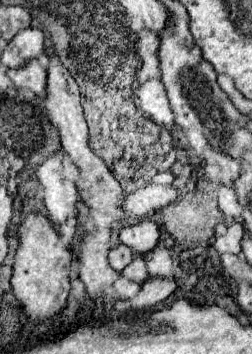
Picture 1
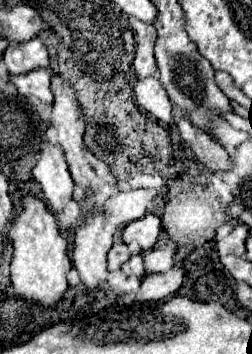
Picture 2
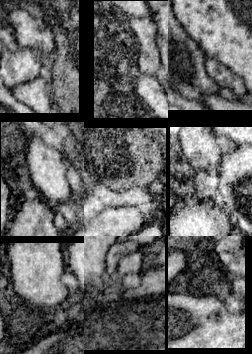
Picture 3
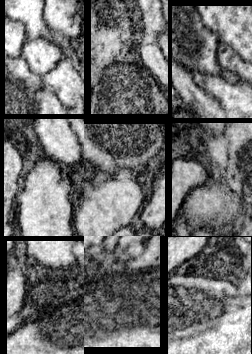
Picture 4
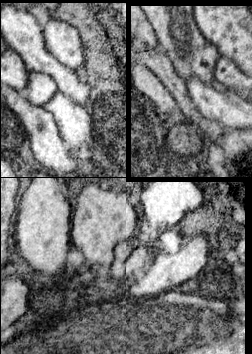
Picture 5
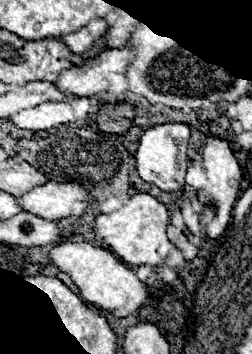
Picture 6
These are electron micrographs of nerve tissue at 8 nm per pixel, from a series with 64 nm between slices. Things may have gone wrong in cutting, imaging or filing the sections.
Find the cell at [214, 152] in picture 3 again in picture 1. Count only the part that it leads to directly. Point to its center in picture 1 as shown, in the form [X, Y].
[223, 169]

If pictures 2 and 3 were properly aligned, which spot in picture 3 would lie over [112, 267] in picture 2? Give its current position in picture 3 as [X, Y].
[112, 268]

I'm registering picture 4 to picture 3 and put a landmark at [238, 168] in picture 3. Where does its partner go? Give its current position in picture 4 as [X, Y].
[250, 143]

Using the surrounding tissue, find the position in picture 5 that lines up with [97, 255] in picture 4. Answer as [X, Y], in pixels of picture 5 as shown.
[108, 281]

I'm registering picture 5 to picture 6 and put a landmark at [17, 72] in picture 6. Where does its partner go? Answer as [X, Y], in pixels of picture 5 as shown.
[165, 34]

